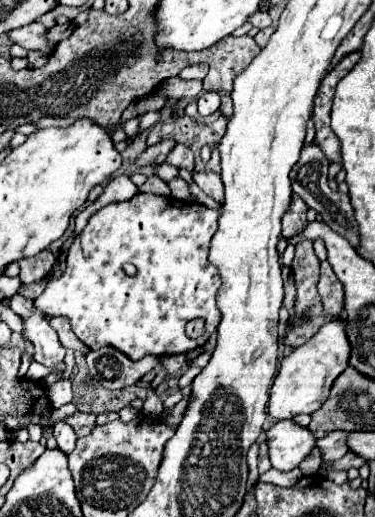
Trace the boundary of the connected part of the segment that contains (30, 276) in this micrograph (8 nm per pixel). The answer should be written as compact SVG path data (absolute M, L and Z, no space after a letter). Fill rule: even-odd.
M63 239L55 241L51 247L43 249L41 253L37 253L37 255L33 255L33 257L21 257L21 259L17 261L19 267L21 267L21 271L19 271L21 283L31 285L31 283L37 283L37 281L47 279L49 273L51 273L51 267L55 265L55 261L57 261L57 257L59 257L61 245L63 245Z

